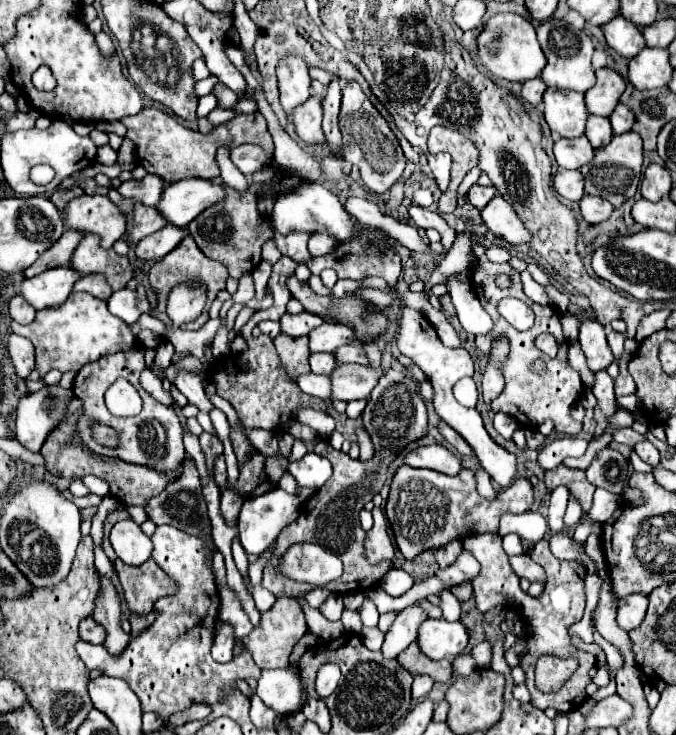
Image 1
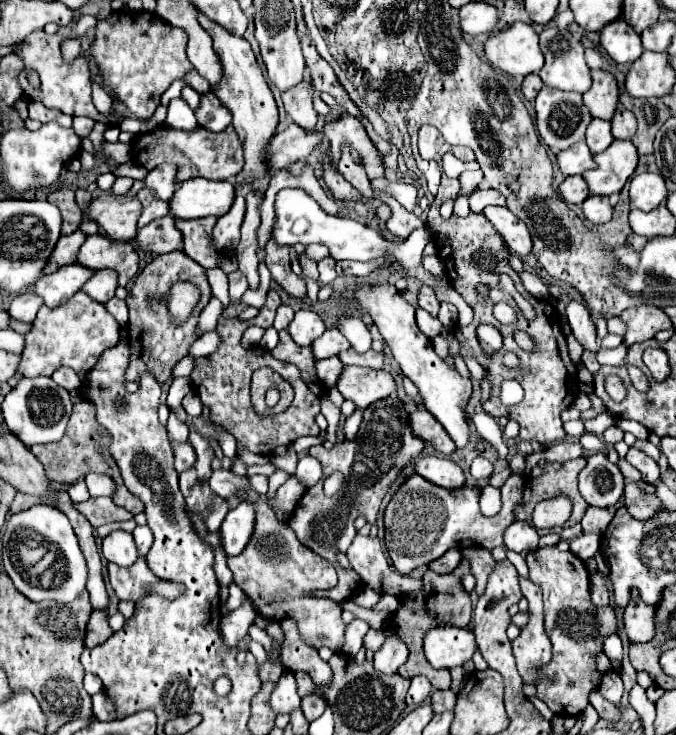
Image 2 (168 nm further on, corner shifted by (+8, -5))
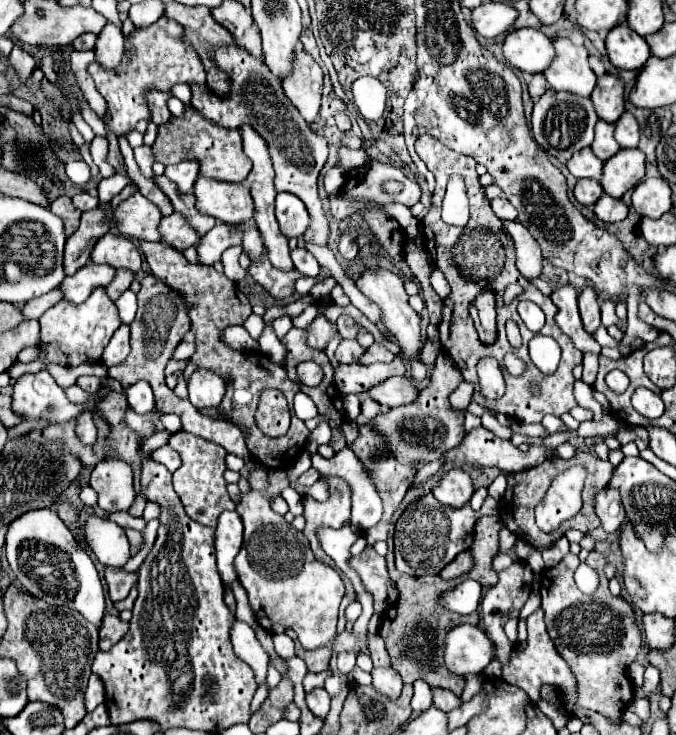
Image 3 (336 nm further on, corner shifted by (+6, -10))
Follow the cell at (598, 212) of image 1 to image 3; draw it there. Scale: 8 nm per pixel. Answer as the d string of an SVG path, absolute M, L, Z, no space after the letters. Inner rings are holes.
M602 194L600 200L594 204L594 214L602 222L620 222L628 216L628 206L620 198L610 198L608 194Z

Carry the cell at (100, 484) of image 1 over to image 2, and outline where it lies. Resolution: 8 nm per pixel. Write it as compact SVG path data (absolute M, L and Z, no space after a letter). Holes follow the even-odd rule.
M88 473L86 485L88 485L90 497L102 497L102 495L110 497L114 493L114 481L106 475L100 475L100 473Z

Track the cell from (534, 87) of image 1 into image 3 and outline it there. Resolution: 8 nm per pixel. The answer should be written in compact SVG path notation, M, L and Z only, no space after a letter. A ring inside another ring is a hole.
M534 74L534 76L530 78L530 82L528 82L528 92L530 92L532 100L540 98L540 96L546 92L546 78L544 78L544 74Z

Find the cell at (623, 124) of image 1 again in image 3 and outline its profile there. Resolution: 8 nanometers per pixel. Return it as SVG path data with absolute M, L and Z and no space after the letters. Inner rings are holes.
M624 112L616 122L616 140L620 148L636 148L638 146L638 122L630 112Z

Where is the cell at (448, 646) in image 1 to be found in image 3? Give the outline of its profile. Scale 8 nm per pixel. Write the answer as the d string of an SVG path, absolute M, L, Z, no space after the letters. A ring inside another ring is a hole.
M458 624L446 636L446 666L450 672L468 676L482 674L494 658L494 642L480 626Z

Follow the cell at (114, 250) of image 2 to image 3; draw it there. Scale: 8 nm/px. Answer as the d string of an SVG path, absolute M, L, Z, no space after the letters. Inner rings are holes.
M104 234L94 250L92 250L92 262L96 264L110 264L114 268L128 268L132 272L138 272L142 266L140 250L130 238L124 238L120 234Z

